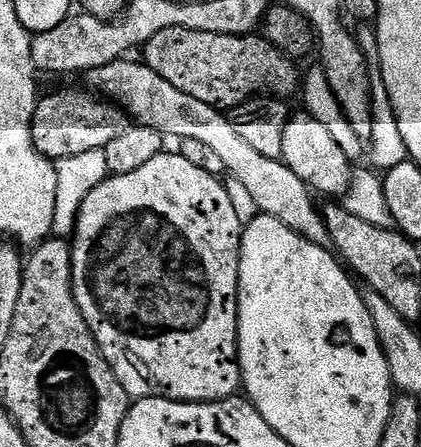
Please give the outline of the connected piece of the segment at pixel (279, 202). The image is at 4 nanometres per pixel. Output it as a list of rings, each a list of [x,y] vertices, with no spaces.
[[[130,59],[113,60],[106,66],[91,69],[88,73],[91,84],[89,87],[99,97],[109,98],[121,105],[131,121],[155,128],[157,132],[162,133],[163,137],[196,138],[200,142],[204,142],[223,160],[227,173],[231,177],[234,175],[235,182],[250,195],[251,202],[258,207],[257,211],[261,215],[271,216],[284,222],[284,226],[288,226],[288,230],[296,230],[296,234],[308,238],[308,242],[323,246],[330,244],[330,235],[319,205],[314,205],[315,193],[303,180],[296,178],[296,174],[292,174],[292,170],[288,170],[285,162],[264,158],[264,154],[260,154],[249,142],[244,142],[244,138],[240,138],[240,134],[236,134],[236,126],[232,126],[232,122],[219,109],[199,102],[196,98],[192,98],[192,94],[184,94],[184,90],[176,90],[176,86],[172,86],[172,82],[164,82],[164,78],[160,78],[160,74],[156,74],[156,70],[152,70],[145,62],[138,61],[137,64],[136,61]]]

